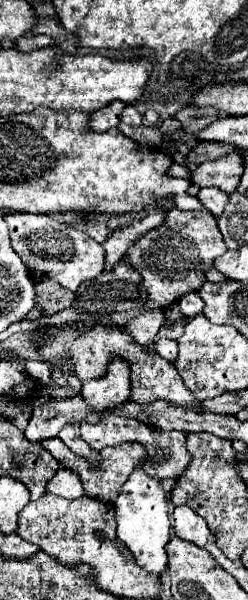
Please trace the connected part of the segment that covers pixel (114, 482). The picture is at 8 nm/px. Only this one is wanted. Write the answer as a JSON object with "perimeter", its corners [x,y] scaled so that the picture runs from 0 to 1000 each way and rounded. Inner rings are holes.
{"perimeter":[[[238,730],[173,733],[165,743],[190,747],[222,760],[222,767],[238,770],[246,780],[286,783],[286,787],[302,787],[327,797],[343,827],[367,827],[367,830],[391,830],[391,833],[423,833],[440,840],[456,840],[456,833],[472,833],[472,827],[488,820],[488,810],[528,793],[536,780],[560,773],[560,767],[585,760],[585,750],[577,750],[569,740],[488,740],[488,743],[456,743],[456,747],[415,747],[399,753],[407,767],[391,773],[351,773],[351,767],[335,760],[310,760],[302,753],[286,753]]]}

